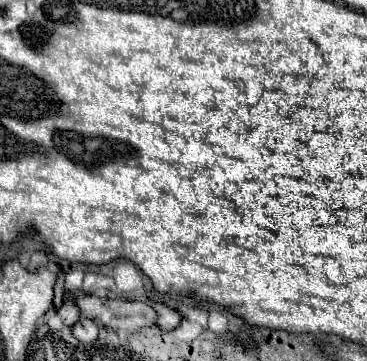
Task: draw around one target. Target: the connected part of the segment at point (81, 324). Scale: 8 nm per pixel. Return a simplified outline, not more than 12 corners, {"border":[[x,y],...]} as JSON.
{"border":[[80,316],[72,326],[76,338],[94,344],[98,326],[94,320]]}

